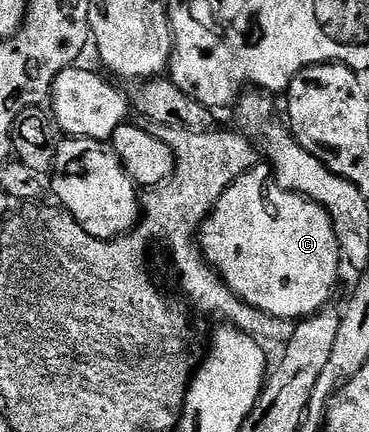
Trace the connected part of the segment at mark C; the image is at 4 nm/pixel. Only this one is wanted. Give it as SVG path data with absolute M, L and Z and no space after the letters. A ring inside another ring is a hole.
M259 164L254 169L249 170L244 176L240 176L227 188L224 196L220 196L216 208L206 217L206 221L202 223L202 229L200 231L200 253L203 259L210 263L214 273L222 279L222 283L240 301L248 303L252 308L256 308L260 312L270 314L273 318L284 318L287 320L311 318L319 310L331 305L330 297L333 296L334 285L338 282L338 258L340 262L340 251L338 249L338 237L330 219L330 213L320 204L311 202L308 198L303 198L301 194L293 194L290 190L280 188L280 184L274 179L269 165L266 164Z

